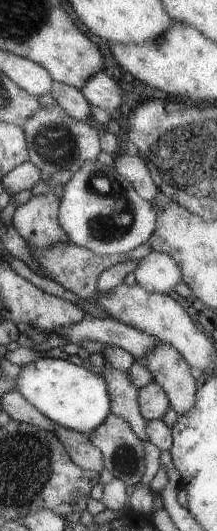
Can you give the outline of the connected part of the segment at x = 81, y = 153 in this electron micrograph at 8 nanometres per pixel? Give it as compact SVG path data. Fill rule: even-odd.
M57 105L42 106L24 121L20 129L26 139L28 162L32 163L46 178L56 175L62 169L74 174L84 161L96 160L102 151L96 129L83 121L75 121Z

